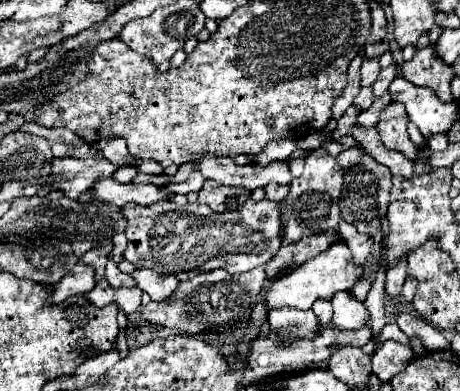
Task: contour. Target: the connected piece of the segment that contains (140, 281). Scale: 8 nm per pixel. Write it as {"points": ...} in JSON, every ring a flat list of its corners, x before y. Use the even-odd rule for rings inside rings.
{"points":[[139,269,133,273,133,277,137,281,137,287,141,291,145,291,147,295,151,295,151,301,157,301,157,303,169,299,179,285,177,277,161,275,161,273,151,271,151,269]]}

